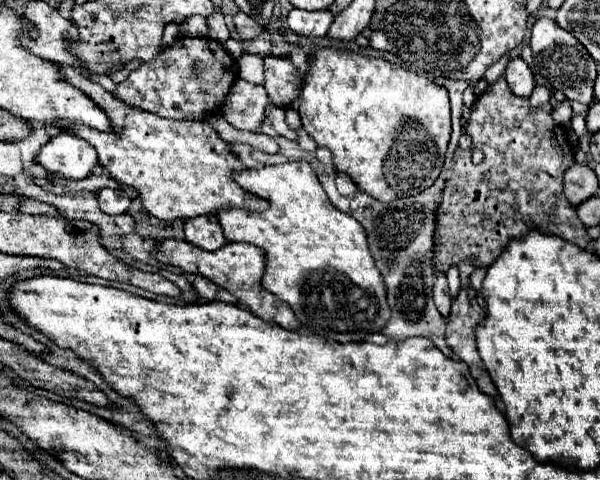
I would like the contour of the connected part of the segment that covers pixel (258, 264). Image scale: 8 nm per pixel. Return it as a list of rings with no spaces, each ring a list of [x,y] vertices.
[[[169,238],[169,240],[163,240],[161,244],[157,244],[157,248],[153,250],[153,258],[157,258],[163,264],[177,266],[187,274],[205,276],[207,280],[211,280],[217,286],[235,294],[239,298],[239,302],[245,304],[247,310],[251,310],[259,318],[265,318],[265,322],[275,322],[275,324],[281,324],[283,328],[289,328],[289,330],[297,328],[297,320],[295,320],[293,312],[289,310],[289,306],[285,302],[281,302],[279,298],[275,298],[271,292],[267,292],[259,282],[263,268],[265,268],[265,252],[261,248],[255,248],[251,244],[231,244],[229,242],[215,252],[205,252],[205,250],[185,242],[185,240],[171,240]]]

